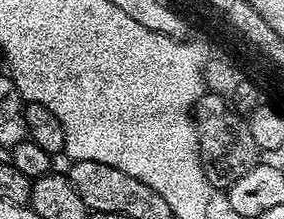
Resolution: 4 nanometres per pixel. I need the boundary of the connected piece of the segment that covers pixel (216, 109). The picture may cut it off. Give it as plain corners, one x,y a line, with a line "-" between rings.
206,93
197,99
193,107
193,122
197,125
197,144
203,173
215,189
228,189
239,177
255,169
263,152
251,138
248,122
233,110
230,100
221,95

